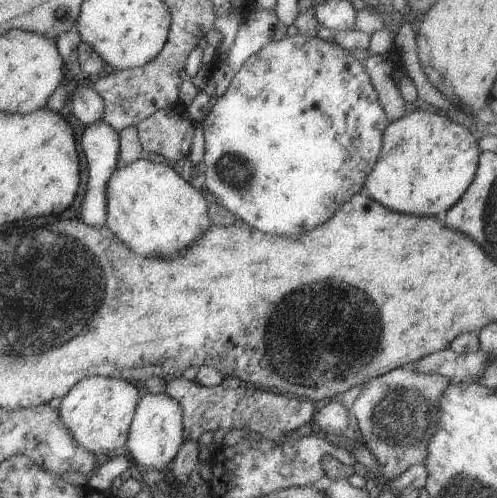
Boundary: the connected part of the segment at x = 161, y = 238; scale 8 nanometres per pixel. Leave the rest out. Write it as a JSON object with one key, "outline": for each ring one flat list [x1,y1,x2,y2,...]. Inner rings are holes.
{"outline":[[139,158,110,175,107,226,134,252,147,257,169,257,185,251,211,226,209,206,199,186,184,180,177,167]]}

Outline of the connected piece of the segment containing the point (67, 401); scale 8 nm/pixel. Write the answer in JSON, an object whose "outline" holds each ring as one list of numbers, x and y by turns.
{"outline":[[96,375,83,378,62,397,59,413,80,446,93,453,103,451,112,455,113,450,127,444,139,398,140,390,126,379]]}

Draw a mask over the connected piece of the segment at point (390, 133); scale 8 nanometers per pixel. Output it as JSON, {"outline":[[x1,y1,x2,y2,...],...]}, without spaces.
{"outline":[[424,109,389,121,384,129,379,159,365,185,370,198,390,210,419,217,438,217,444,222,450,207,468,190,480,160,479,141,468,127,455,123,443,112]]}

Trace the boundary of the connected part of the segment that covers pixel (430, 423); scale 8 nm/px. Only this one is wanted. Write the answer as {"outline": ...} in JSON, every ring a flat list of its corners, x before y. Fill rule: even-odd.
{"outline":[[409,366,366,382,350,413,384,478,394,480,410,466,424,464,429,442,439,429,440,401,451,382,445,376,415,373]]}

